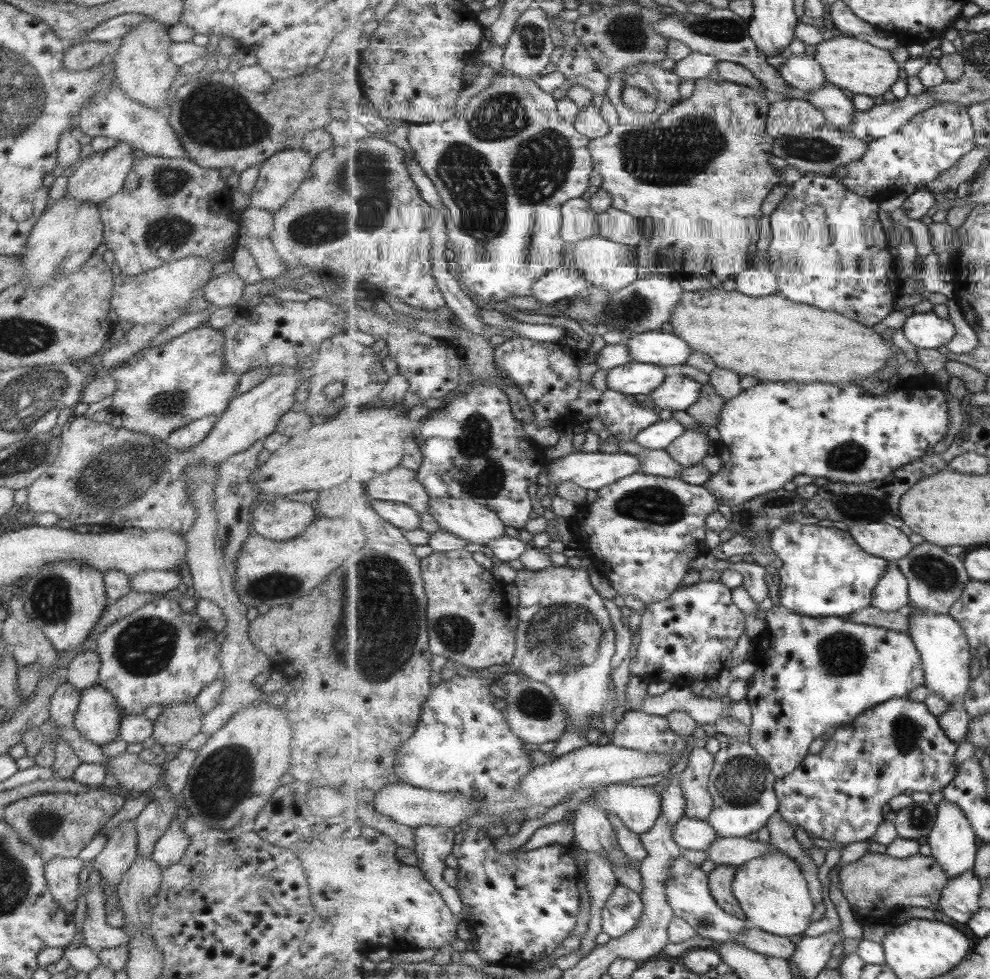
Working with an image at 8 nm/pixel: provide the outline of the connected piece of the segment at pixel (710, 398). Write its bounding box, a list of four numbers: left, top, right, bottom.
[686,383,726,427]

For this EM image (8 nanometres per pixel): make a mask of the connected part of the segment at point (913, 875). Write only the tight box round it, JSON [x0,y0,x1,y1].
[839,851,950,925]

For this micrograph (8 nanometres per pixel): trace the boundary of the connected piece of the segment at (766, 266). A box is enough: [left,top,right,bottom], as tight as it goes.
[735,250,779,297]

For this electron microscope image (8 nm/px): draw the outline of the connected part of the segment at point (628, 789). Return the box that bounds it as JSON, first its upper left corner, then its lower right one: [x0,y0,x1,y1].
[591,783,662,835]

